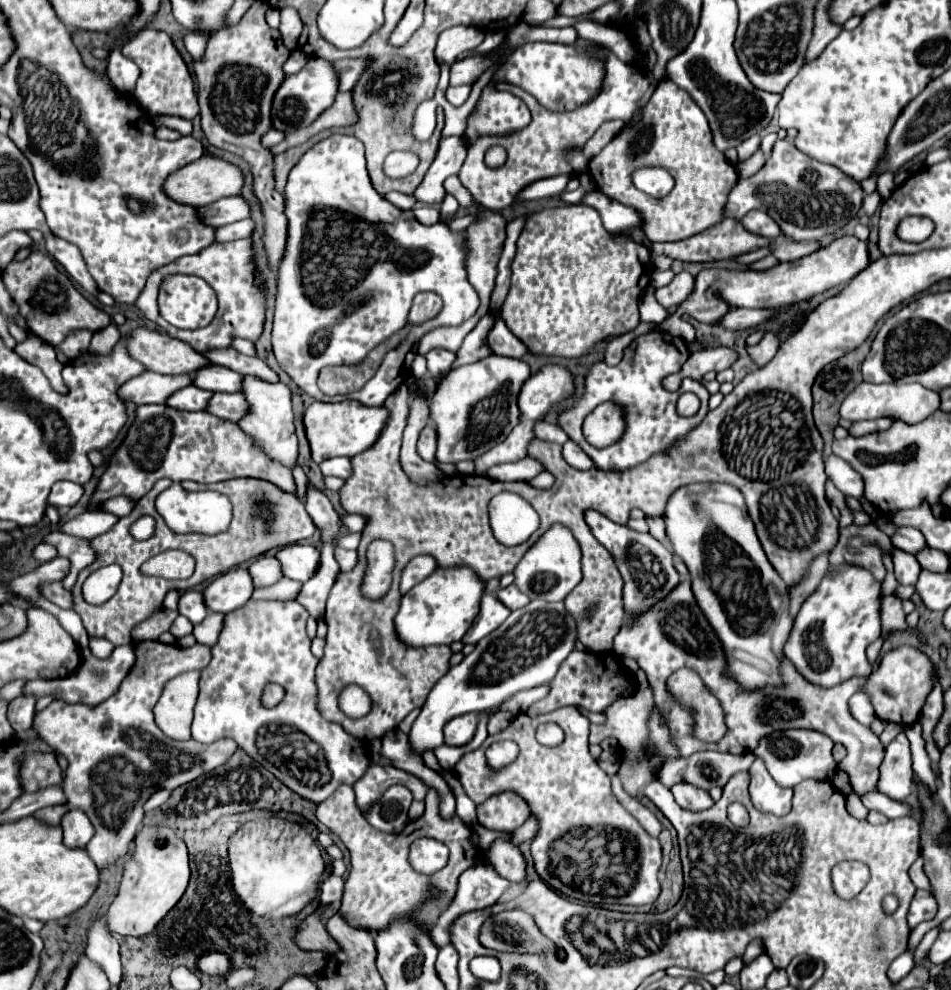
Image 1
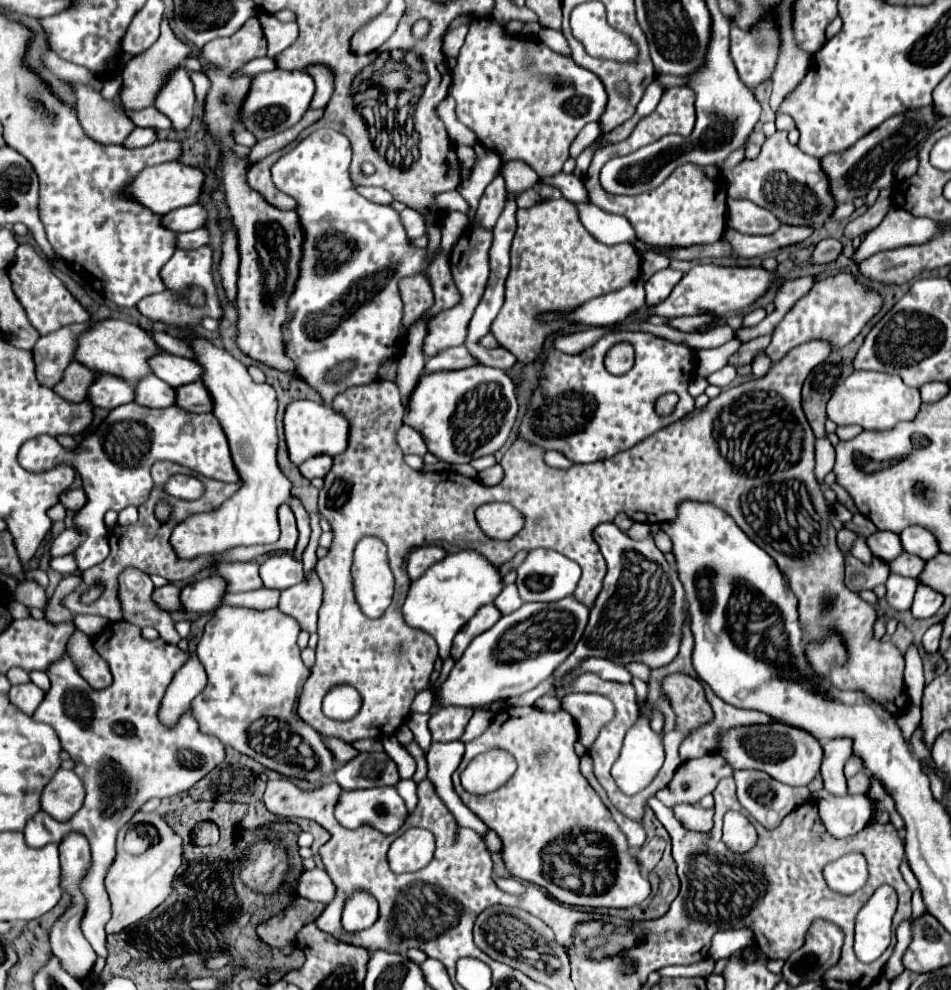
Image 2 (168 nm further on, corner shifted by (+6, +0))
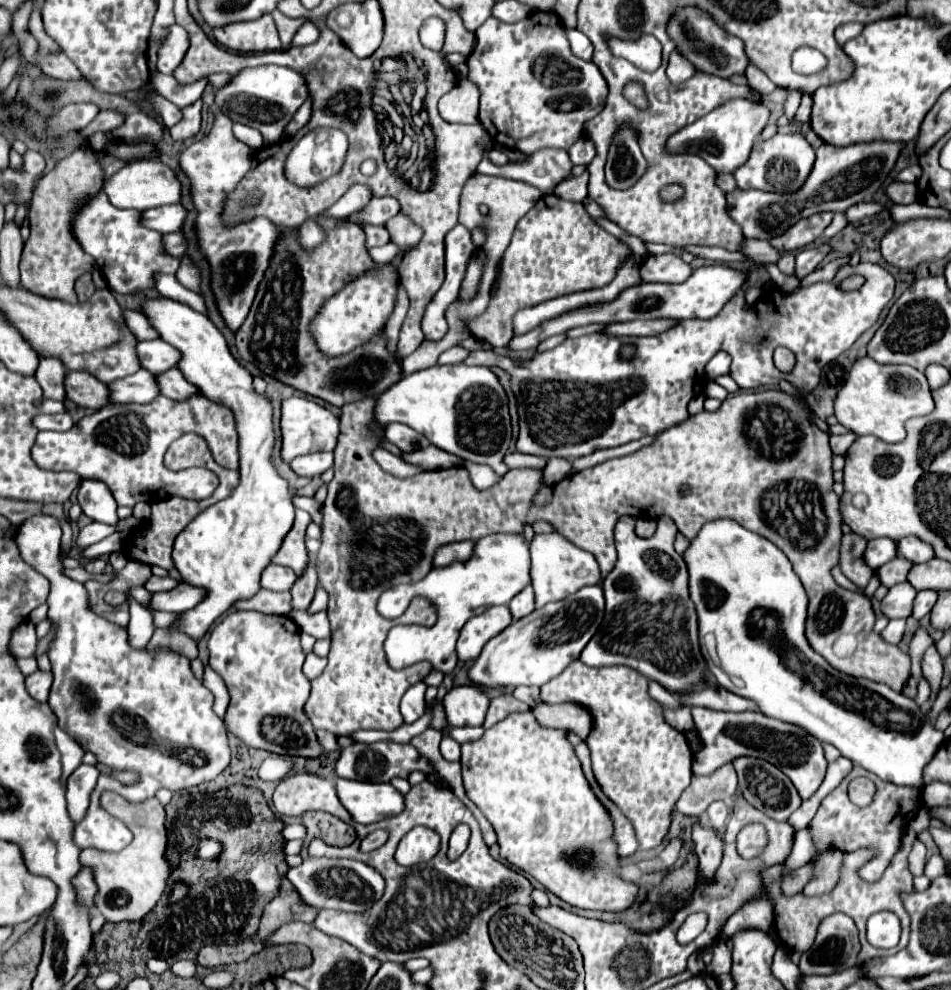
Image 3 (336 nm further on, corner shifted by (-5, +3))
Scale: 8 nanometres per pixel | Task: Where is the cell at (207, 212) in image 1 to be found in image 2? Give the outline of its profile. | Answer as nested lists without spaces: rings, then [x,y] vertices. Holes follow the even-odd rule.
[[[192,204],[192,206],[176,208],[176,210],[170,210],[168,214],[162,214],[160,224],[168,226],[174,232],[190,232],[200,228],[204,222],[206,222],[206,210],[200,204]]]

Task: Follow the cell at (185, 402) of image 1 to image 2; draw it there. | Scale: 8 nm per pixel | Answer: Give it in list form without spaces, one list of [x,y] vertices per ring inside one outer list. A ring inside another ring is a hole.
[[[156,376],[142,378],[142,382],[136,386],[136,404],[148,406],[148,408],[166,408],[174,404],[174,388],[166,382],[158,380]]]

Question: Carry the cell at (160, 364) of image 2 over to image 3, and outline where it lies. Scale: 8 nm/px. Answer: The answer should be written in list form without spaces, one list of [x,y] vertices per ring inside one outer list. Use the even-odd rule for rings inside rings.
[[[163,339],[141,341],[137,351],[139,351],[141,365],[147,371],[151,371],[153,375],[161,375],[161,373],[177,367],[177,363],[181,361],[181,353],[175,347],[171,347],[169,343],[165,343]]]

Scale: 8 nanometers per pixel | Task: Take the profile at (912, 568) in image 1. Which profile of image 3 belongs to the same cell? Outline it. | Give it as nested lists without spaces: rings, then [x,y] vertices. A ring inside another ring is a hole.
[[[909,581],[897,583],[889,589],[887,597],[881,601],[881,611],[889,619],[907,619],[913,613],[913,601],[917,597],[915,587],[911,587]]]

